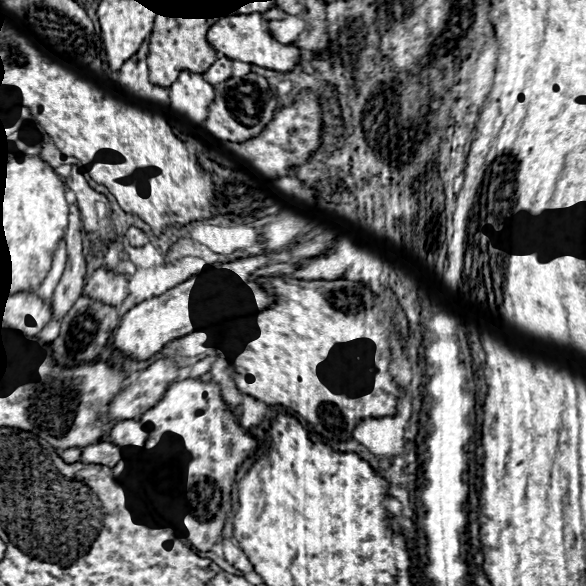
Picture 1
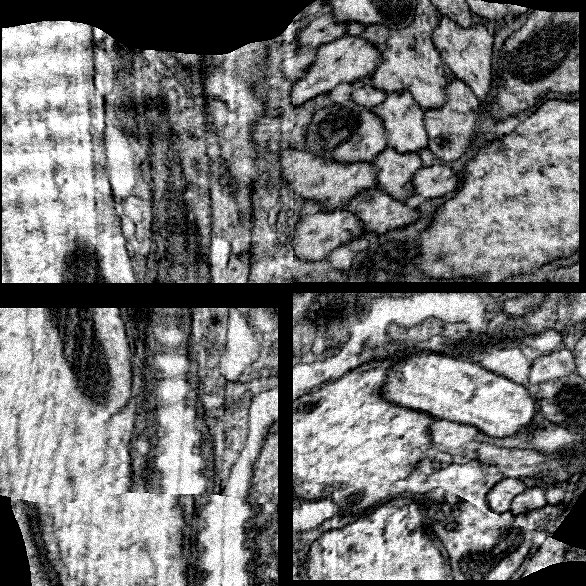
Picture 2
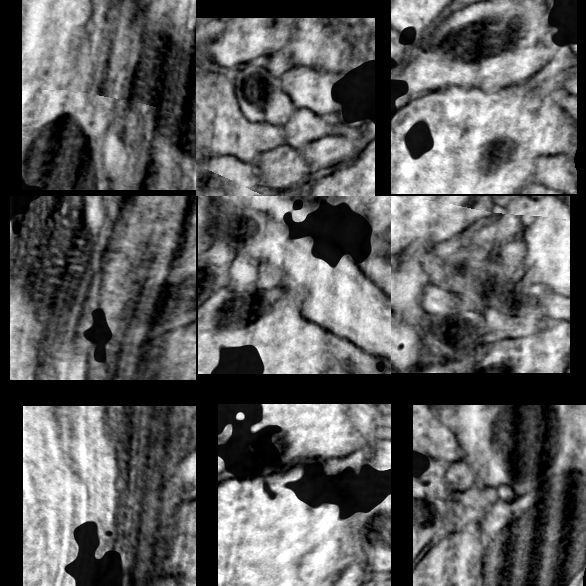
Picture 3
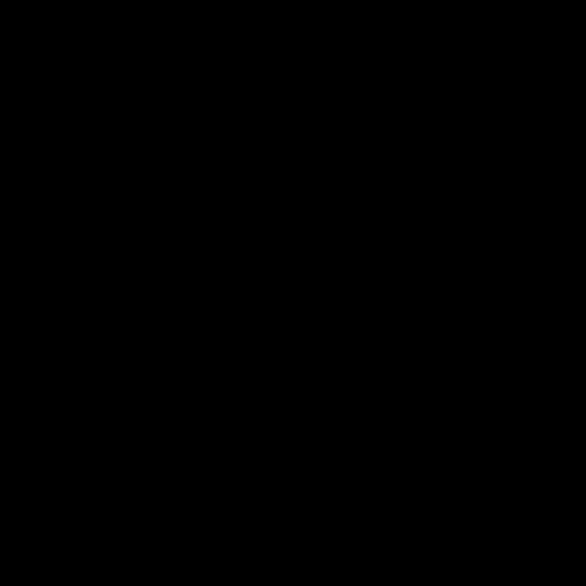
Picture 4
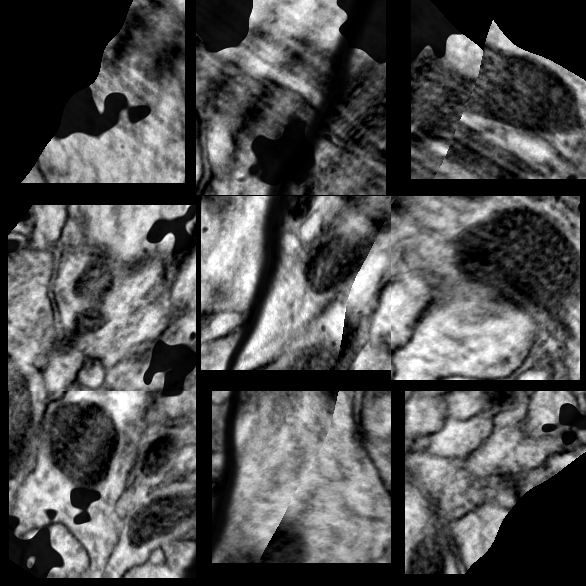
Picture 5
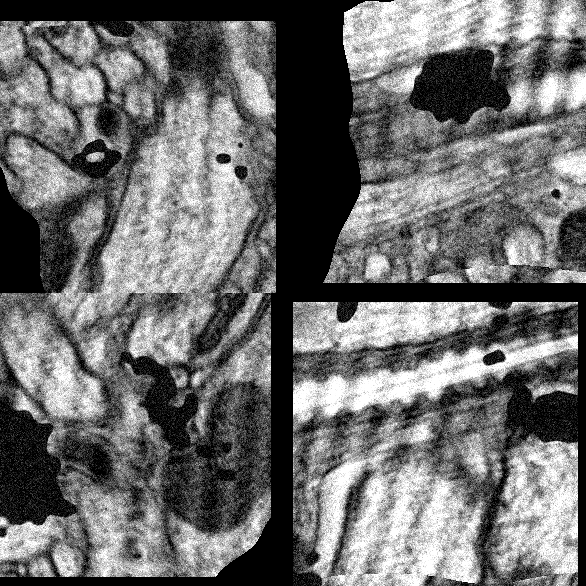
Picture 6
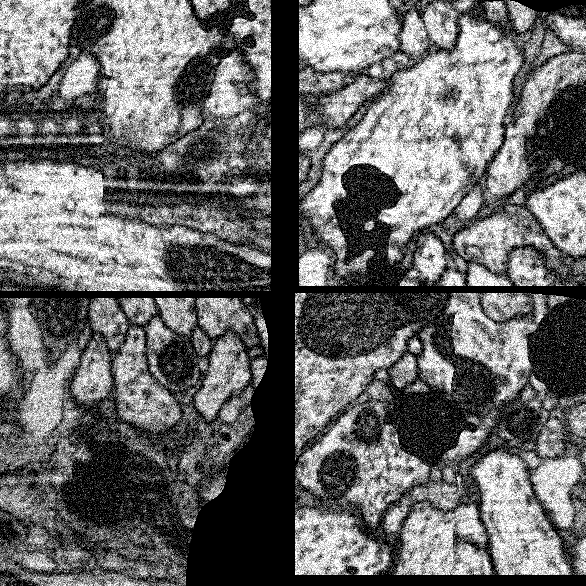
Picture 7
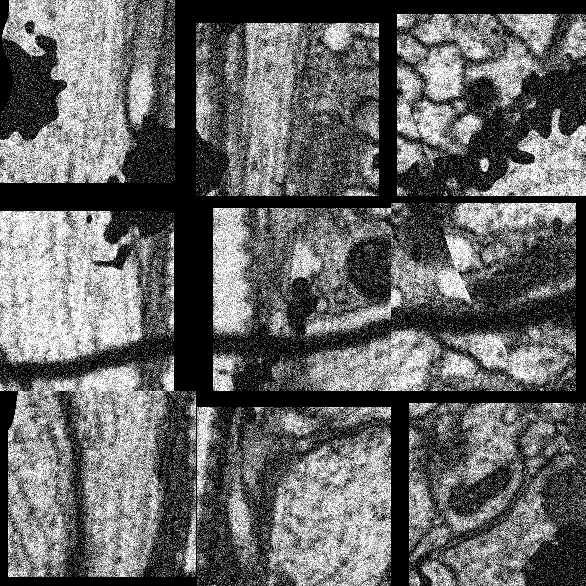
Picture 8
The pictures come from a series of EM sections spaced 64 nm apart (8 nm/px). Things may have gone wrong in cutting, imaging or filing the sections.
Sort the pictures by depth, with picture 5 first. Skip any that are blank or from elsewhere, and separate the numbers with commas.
5, 3, 7, 1, 2, 6, 8

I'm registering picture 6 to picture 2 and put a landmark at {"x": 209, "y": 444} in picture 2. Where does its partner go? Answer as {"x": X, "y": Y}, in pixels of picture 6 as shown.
{"x": 365, "y": 417}

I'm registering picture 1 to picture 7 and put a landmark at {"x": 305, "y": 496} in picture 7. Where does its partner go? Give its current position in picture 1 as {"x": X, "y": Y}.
{"x": 230, "y": 535}

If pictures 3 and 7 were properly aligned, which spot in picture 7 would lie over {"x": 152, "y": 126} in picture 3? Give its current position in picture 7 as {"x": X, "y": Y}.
{"x": 75, "y": 533}

